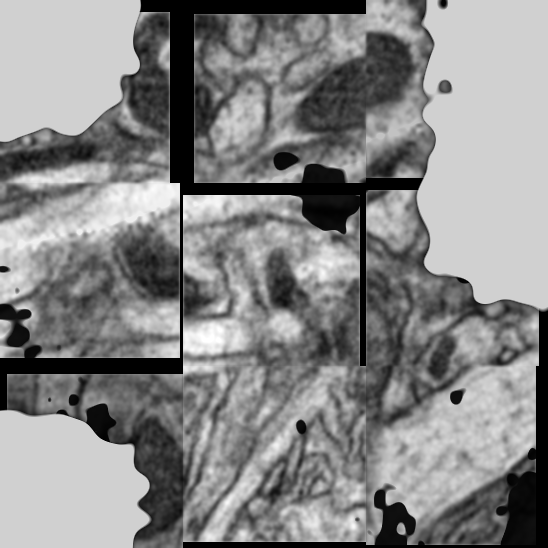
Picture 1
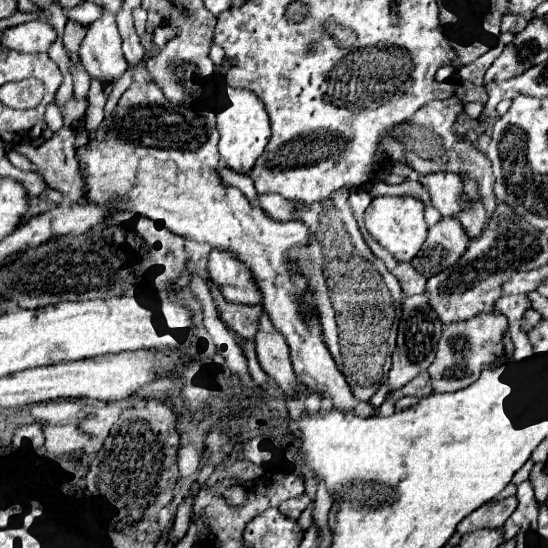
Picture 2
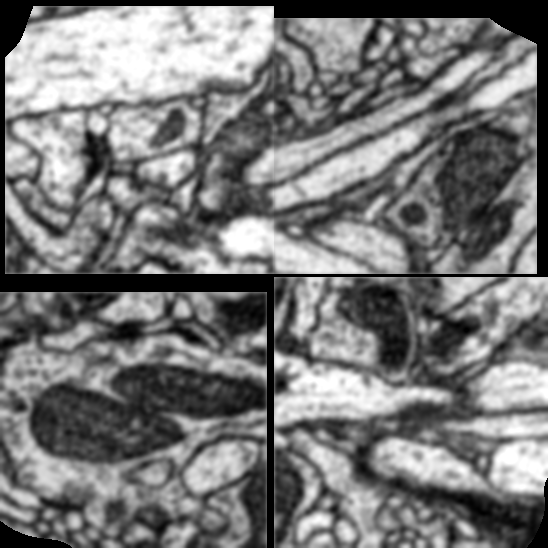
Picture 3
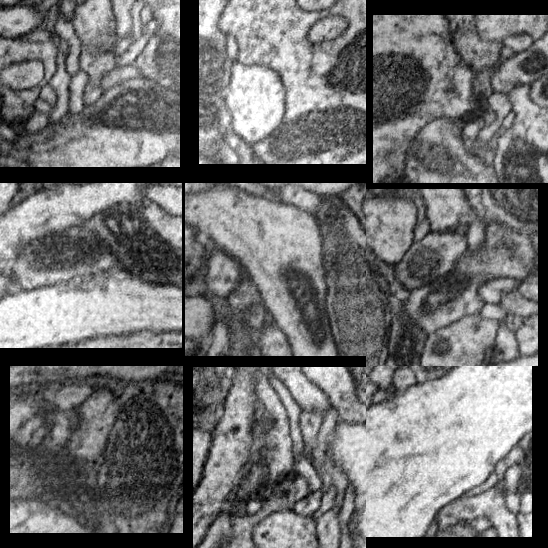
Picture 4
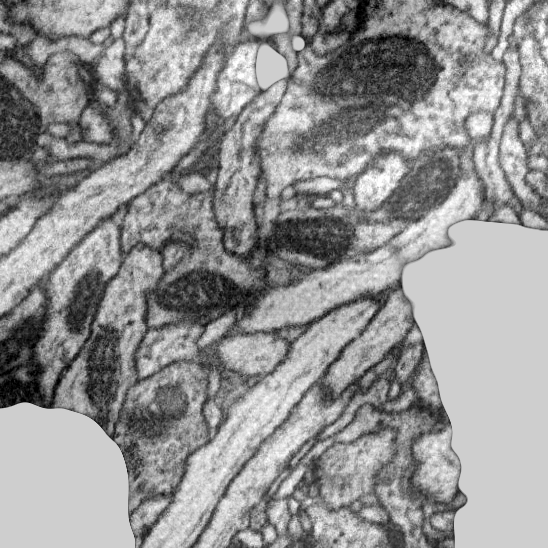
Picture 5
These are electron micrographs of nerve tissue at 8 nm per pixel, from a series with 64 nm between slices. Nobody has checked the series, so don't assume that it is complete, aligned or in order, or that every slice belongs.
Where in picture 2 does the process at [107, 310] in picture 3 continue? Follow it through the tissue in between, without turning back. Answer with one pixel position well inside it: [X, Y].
[398, 222]

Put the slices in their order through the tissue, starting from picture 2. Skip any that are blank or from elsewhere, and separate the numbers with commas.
2, 4, 1, 3, 5

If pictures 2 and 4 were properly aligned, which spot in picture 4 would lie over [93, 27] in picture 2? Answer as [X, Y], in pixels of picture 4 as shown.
[90, 11]

